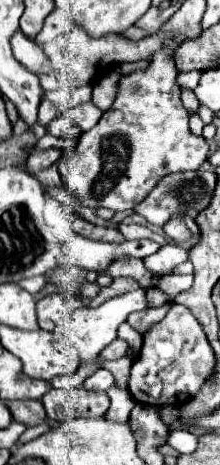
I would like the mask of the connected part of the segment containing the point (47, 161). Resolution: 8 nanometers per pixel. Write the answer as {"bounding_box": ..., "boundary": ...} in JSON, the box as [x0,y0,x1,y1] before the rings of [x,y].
{"bounding_box":[27,149,61,173],"boundary":[[[59,149],[35,151],[35,153],[29,157],[29,161],[27,161],[27,167],[29,167],[31,171],[39,173],[39,171],[43,171],[43,169],[51,167],[51,165],[53,165],[53,163],[55,163],[59,157],[61,157],[61,151],[59,151]]]}

